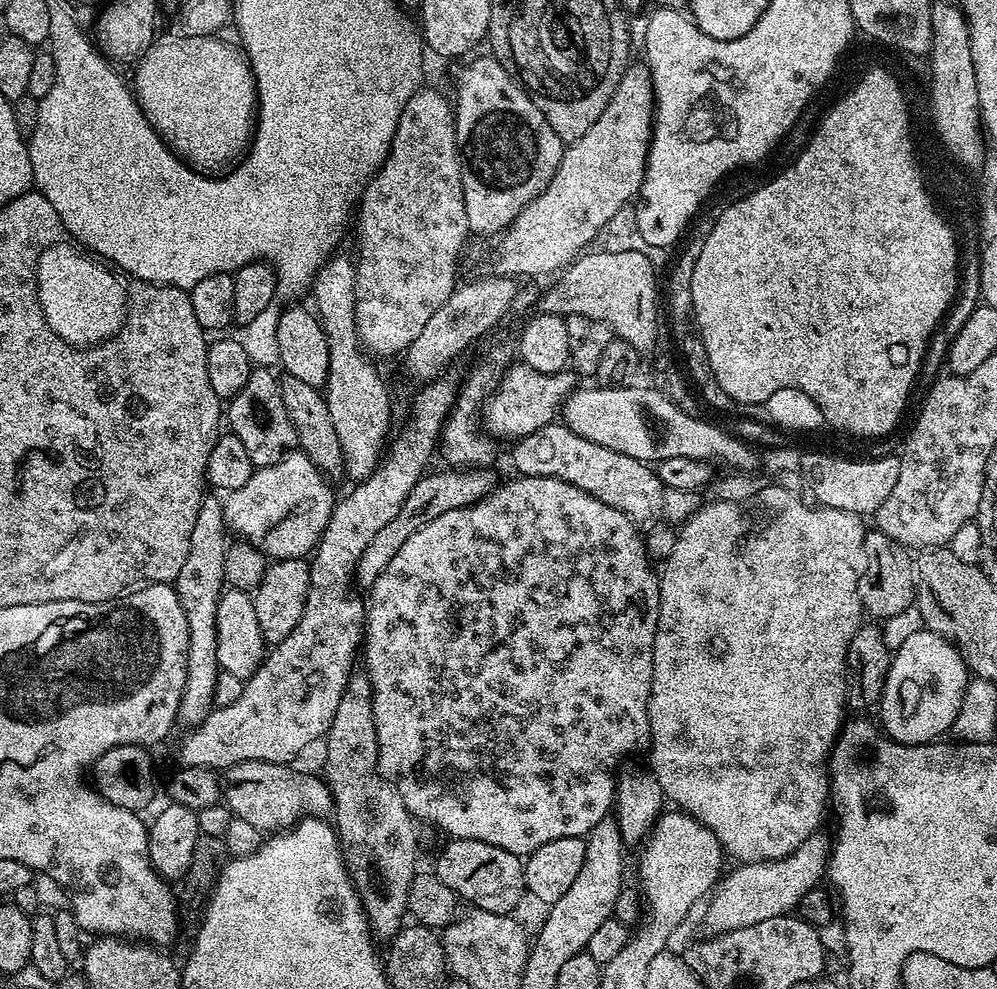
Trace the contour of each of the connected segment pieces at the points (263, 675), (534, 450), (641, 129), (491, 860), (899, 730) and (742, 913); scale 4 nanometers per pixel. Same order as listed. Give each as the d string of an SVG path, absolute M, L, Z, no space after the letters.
M440 374L435 378L429 379L425 383L424 389L417 394L412 400L412 409L408 412L408 421L404 424L404 430L401 432L400 436L396 441L393 439L390 444L389 452L387 453L386 459L377 467L376 471L371 472L365 480L359 481L355 485L356 488L353 490L349 496L344 496L335 501L332 513L328 519L328 525L324 528L324 533L320 535L320 543L316 545L314 549L314 555L310 560L310 567L312 569L312 589L308 592L308 597L306 598L306 606L302 610L302 618L298 622L298 626L294 626L294 630L285 640L275 645L265 655L264 660L260 663L259 668L257 668L256 673L249 676L247 680L243 681L240 693L229 702L225 708L220 708L220 706L213 707L212 711L209 712L207 718L203 720L202 723L195 725L191 729L192 732L184 741L180 744L180 764L185 768L193 768L194 766L202 766L203 768L210 768L213 770L223 770L231 766L232 764L237 764L243 760L265 760L271 764L288 764L292 762L292 759L299 754L303 748L308 748L316 739L323 737L326 730L331 726L331 720L335 716L335 712L338 710L339 700L343 696L344 688L347 686L349 677L354 672L354 667L352 667L352 659L357 659L358 649L362 644L362 633L366 628L366 604L363 599L360 600L358 597L354 596L352 593L348 592L348 587L353 587L354 577L356 574L356 563L362 558L362 550L366 550L366 546L370 546L370 542L374 542L374 534L378 534L378 530L382 530L382 526L386 526L386 522L390 522L390 518L394 518L394 514L398 514L398 510L402 510L402 502L406 502L406 498L410 494L410 490L414 490L414 486L420 479L426 475L426 469L424 468L428 464L428 459L432 456L432 451L438 448L441 443L441 432L444 429L444 424L447 422L447 418L451 413L452 407L455 406L455 400L457 397L458 384L457 381L454 382L446 374Z
M563 422L542 426L513 444L516 445L512 448L512 464L520 476L549 476L570 482L578 490L606 502L606 506L622 510L641 530L679 525L702 504L696 492L674 490L663 484L647 463L630 458L630 454L618 454L618 450L606 450L606 446L574 434Z
M629 67L624 77L618 82L618 90L610 98L606 110L602 110L602 118L582 134L573 144L567 145L564 156L560 160L554 178L540 191L536 199L530 201L516 215L516 220L503 232L499 233L496 245L492 248L490 269L506 271L510 276L544 276L547 272L556 274L572 263L589 247L592 239L604 232L607 224L618 210L629 203L640 190L644 180L644 167L648 165L648 146L652 142L652 126L654 123L654 97L652 94L652 77L647 67Z
M477 840L447 841L449 844L440 852L436 860L434 875L442 878L450 890L456 892L461 901L469 900L472 908L481 908L484 912L507 916L515 913L520 899L525 899L524 860L510 854L510 850L502 850L498 846L490 846L490 842Z
M929 630L905 635L892 652L892 665L888 667L888 677L878 705L879 723L887 739L896 740L899 744L930 744L939 741L943 737L940 735L951 729L954 718L958 718L969 679L970 671L960 652L946 637Z
M820 835L808 836L806 842L798 846L798 850L780 860L763 860L757 864L741 863L725 880L723 877L707 901L708 913L704 916L704 924L709 928L707 931L719 934L750 926L754 922L764 922L766 918L789 915L802 896L825 879L828 858L832 854L832 840Z

